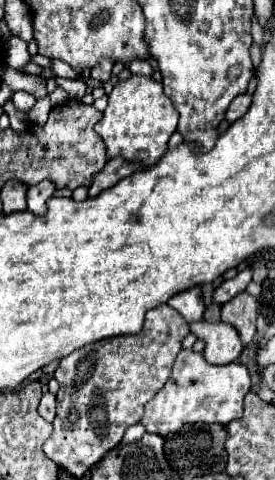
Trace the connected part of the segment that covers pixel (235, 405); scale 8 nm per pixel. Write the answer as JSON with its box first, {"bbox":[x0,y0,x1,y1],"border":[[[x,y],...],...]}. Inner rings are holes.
{"bbox":[141,349,251,433],"border":[[[181,349],[173,373],[165,387],[145,405],[141,423],[151,433],[173,433],[179,431],[185,423],[221,423],[227,425],[233,419],[241,419],[243,397],[251,389],[249,371],[243,363],[233,361],[227,365],[211,365],[205,361],[203,353],[191,349]]]}

